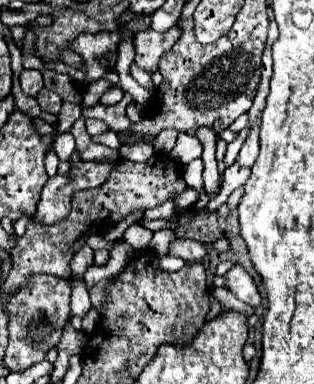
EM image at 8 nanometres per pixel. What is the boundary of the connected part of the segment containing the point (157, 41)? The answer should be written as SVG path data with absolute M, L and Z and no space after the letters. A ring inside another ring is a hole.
M174 25L168 33L160 35L152 29L140 31L134 35L134 49L136 49L136 65L146 71L146 73L154 73L158 67L160 57L178 41L180 31Z

